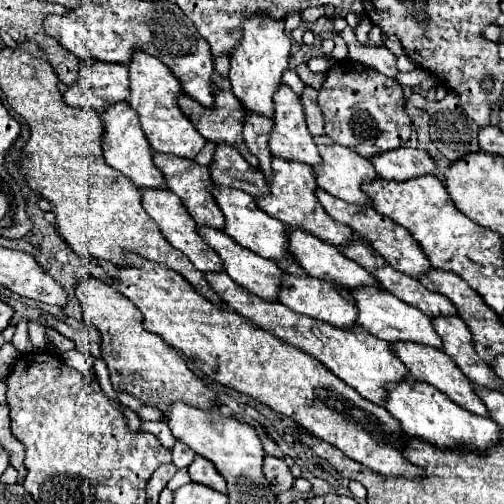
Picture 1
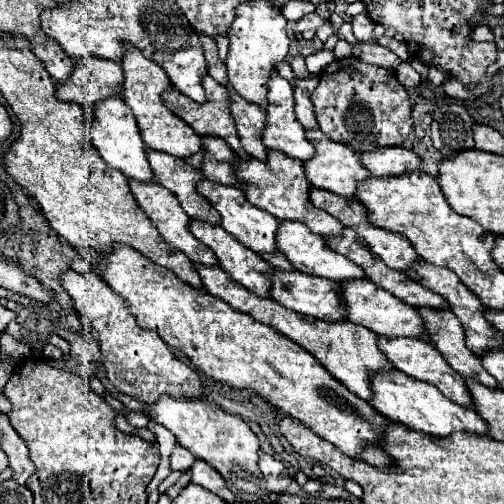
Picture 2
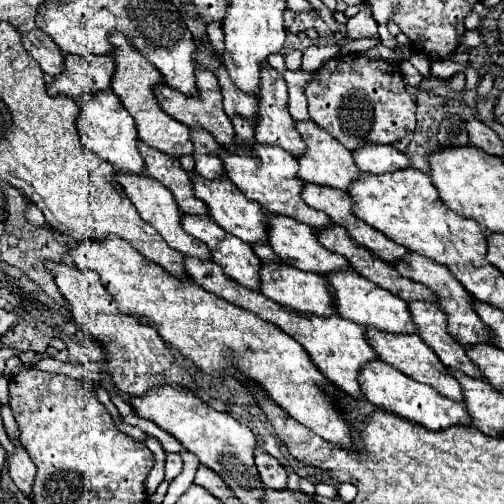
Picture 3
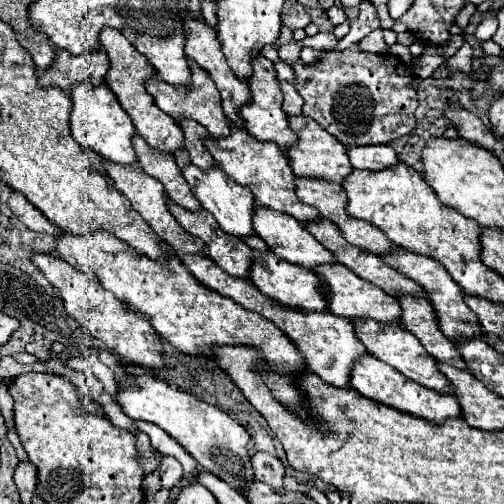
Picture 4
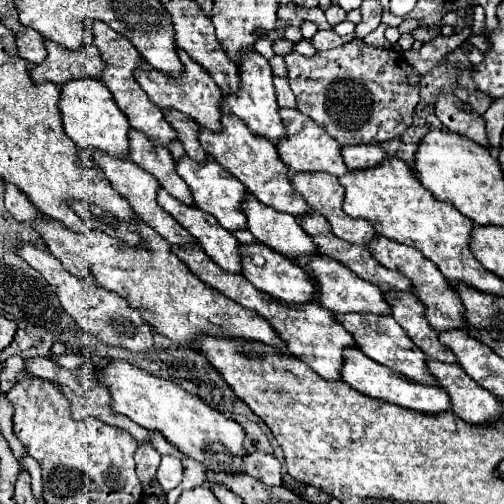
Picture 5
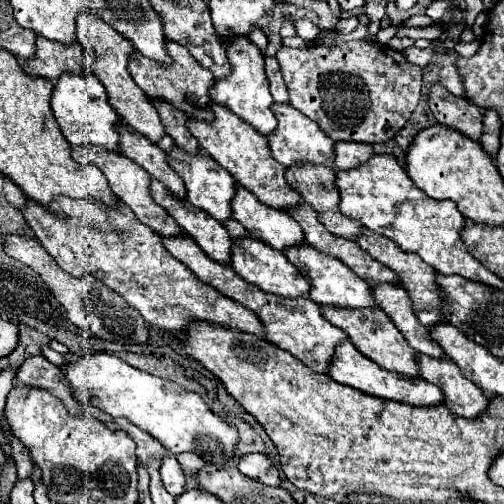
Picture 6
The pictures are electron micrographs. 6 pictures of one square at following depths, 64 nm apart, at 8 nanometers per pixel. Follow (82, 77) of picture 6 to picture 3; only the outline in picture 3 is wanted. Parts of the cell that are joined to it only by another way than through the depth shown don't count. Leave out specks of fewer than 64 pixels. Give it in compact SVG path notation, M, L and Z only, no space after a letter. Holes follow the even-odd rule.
M112 90L84 92L80 96L80 114L76 124L78 124L82 144L92 152L96 152L98 156L102 156L102 160L110 162L118 172L132 172L132 174L144 172L144 162L136 148L138 134L134 128L134 120Z

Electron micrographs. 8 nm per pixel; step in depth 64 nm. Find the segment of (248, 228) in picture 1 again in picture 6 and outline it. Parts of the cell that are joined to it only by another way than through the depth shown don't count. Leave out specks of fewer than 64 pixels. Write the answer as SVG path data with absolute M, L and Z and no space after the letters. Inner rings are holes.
M174 146L166 156L168 156L170 168L174 168L178 172L178 176L184 180L184 184L186 184L186 200L190 200L190 204L194 204L196 208L200 208L204 212L210 212L220 222L230 218L230 214L232 214L230 200L236 194L236 180L232 178L232 174L228 170L224 170L220 164L216 164L216 160L212 160L204 152L188 154L178 146Z

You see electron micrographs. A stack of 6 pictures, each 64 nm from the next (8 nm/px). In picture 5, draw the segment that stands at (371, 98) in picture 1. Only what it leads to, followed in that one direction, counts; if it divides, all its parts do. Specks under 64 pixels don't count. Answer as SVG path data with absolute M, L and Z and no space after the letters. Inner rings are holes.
M352 40L334 50L316 50L310 58L290 50L284 56L284 64L288 68L290 88L296 96L296 110L310 116L340 144L382 144L398 138L412 124L412 112L420 100L420 74L398 50L372 48L362 40Z

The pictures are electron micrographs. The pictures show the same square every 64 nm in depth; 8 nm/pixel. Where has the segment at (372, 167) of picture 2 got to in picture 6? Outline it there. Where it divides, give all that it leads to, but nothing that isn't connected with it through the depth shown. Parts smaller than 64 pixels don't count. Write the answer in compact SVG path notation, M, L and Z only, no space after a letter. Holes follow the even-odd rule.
M336 142L336 170L350 170L364 164L372 156L368 144L340 144Z

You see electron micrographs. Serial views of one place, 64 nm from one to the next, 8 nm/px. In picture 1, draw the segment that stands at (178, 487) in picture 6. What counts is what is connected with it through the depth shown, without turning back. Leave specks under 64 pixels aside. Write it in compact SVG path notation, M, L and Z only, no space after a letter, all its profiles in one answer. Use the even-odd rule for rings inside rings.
M176 442L176 446L172 448L172 464L176 468L188 468L192 464L194 456L196 454L186 444L182 444L182 442Z

